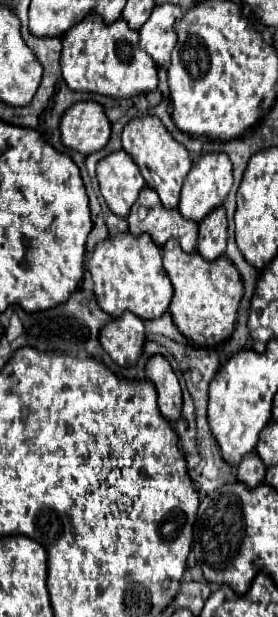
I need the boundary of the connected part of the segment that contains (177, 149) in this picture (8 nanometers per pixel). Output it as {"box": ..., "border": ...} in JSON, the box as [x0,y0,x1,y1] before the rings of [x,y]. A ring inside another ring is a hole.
{"box":[123,116,193,208],"border":[[[143,116],[143,118],[133,118],[131,122],[127,122],[127,126],[123,128],[123,150],[135,160],[147,186],[159,194],[163,206],[177,208],[183,180],[187,172],[191,170],[193,162],[187,148],[179,144],[177,140],[173,140],[173,136],[167,132],[161,120],[157,116]]]}

